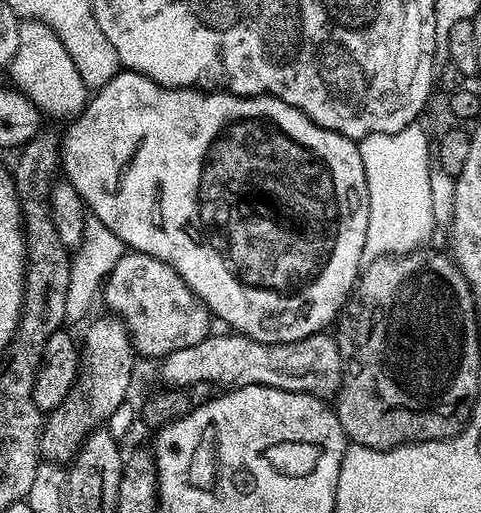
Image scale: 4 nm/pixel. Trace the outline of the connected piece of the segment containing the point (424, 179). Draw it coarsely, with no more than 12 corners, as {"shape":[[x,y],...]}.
{"shape":[[414,125],[360,140],[363,260],[426,246],[453,218],[454,176]]}

